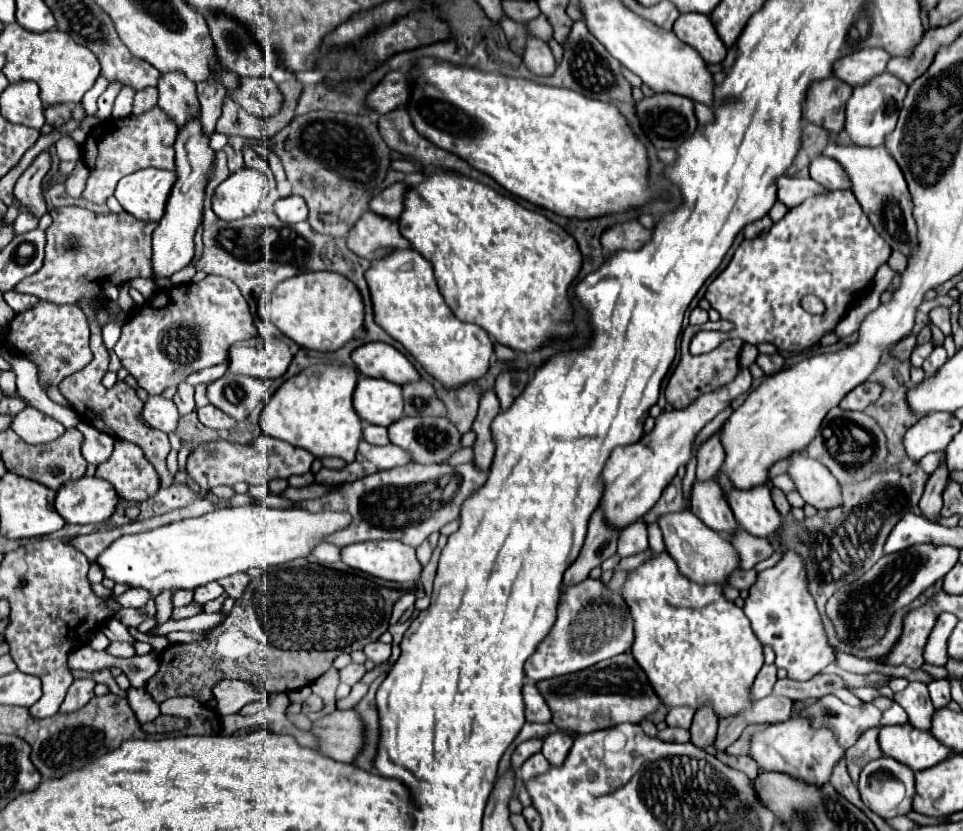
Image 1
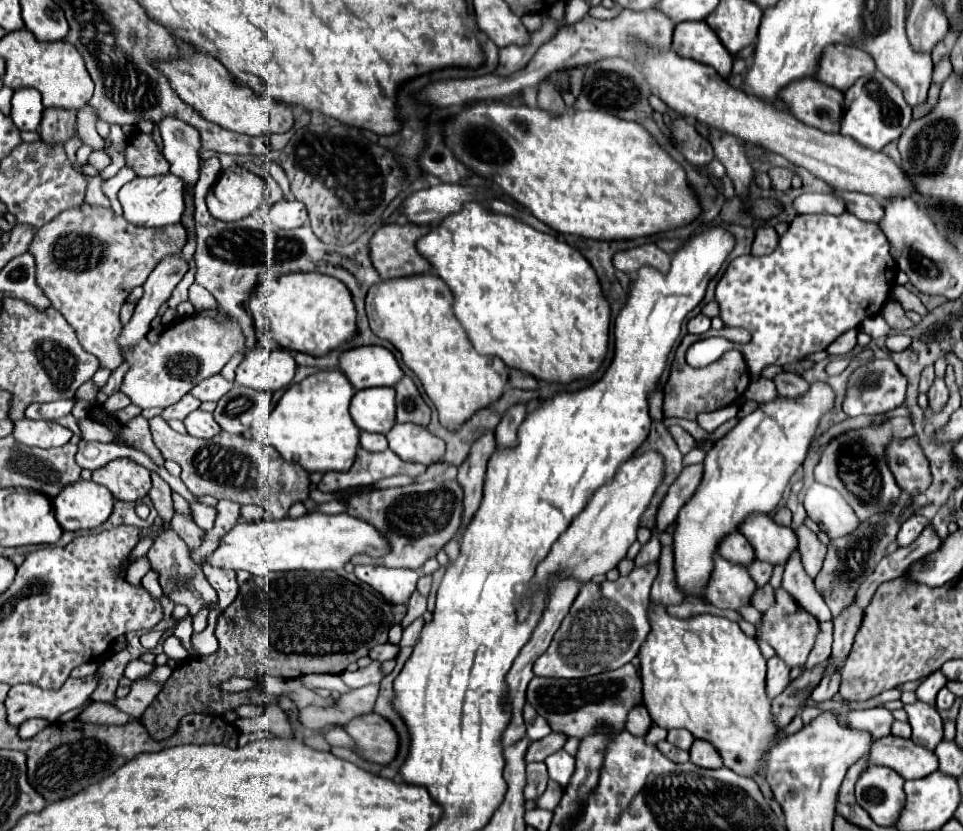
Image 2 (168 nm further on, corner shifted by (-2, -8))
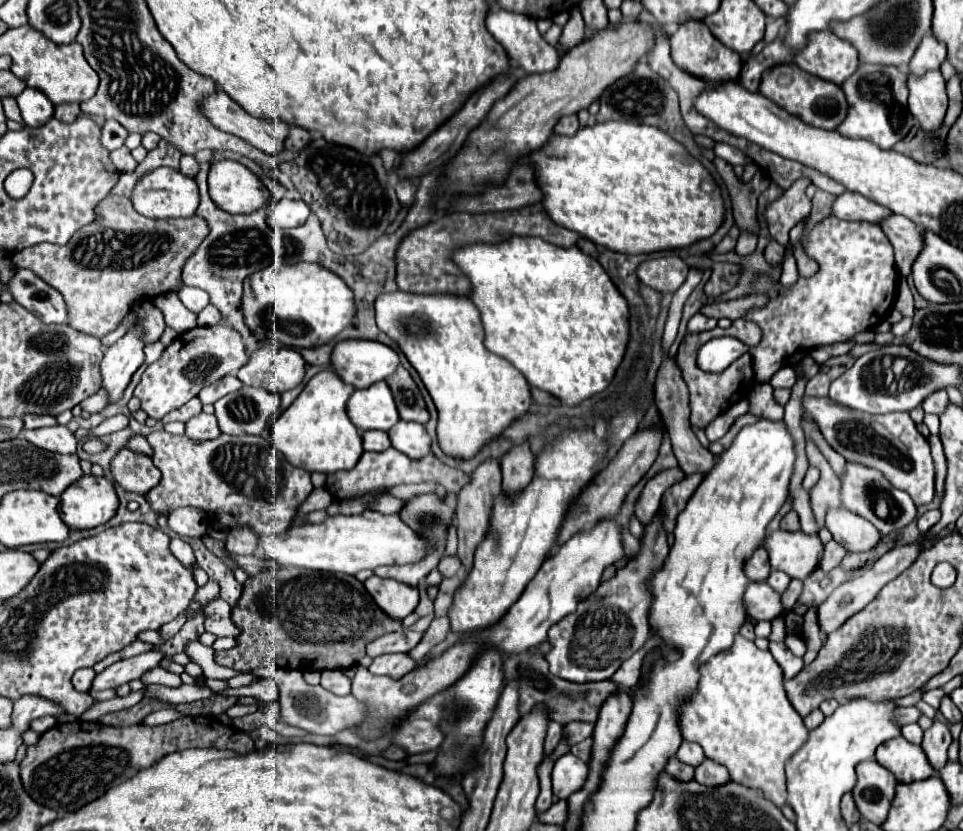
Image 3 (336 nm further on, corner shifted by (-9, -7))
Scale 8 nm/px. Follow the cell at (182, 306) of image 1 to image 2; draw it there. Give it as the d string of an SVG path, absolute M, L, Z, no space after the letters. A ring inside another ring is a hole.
M195 317L183 319L183 325L175 321L169 329L163 331L157 343L151 345L147 339L143 339L125 355L131 367L123 379L121 391L131 399L133 405L141 409L165 409L169 405L175 405L199 381L221 373L223 365L237 351L245 351L245 343L239 325L231 319L225 325L219 325L211 319Z

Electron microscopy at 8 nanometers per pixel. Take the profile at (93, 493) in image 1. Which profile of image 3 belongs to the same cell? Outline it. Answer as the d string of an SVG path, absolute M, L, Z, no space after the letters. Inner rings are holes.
M82 476L60 496L62 520L72 530L86 530L106 524L116 516L118 496L114 484L104 476Z

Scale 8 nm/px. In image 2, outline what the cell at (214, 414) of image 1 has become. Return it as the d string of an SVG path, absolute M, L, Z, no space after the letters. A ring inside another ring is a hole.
M201 409L189 413L185 419L183 419L183 425L187 429L189 435L193 437L201 437L201 439L209 439L209 437L215 437L221 427L215 423L213 415L211 413L205 413Z

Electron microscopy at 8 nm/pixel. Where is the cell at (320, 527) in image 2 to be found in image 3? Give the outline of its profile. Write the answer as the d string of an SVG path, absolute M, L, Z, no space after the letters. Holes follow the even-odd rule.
M362 512L352 516L328 516L320 524L298 524L282 534L258 536L258 546L254 550L256 558L274 560L278 566L298 566L322 572L342 572L356 574L360 570L374 570L376 566L392 566L402 562L416 562L426 554L430 546L418 538L396 514L384 516L380 512Z

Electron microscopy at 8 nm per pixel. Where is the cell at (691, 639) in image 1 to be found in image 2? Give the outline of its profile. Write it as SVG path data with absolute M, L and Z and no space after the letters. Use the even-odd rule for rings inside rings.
M655 607L651 613L649 613L649 621L651 621L651 633L647 635L647 641L643 643L641 651L639 651L639 659L641 659L641 681L643 681L643 703L651 715L651 719L663 727L663 729L687 729L691 731L691 735L695 739L703 739L707 743L711 743L721 759L723 759L723 765L743 777L755 777L759 775L759 763L761 759L769 753L771 747L775 747L777 743L781 743L785 739L785 735L781 733L781 727L777 727L773 715L771 715L771 699L767 697L767 691L765 691L765 657L761 655L759 651L759 645L755 639L749 639L737 623L725 619L725 617L713 617L713 615L695 615L695 617L689 617L689 619L673 619L665 613L665 607Z

